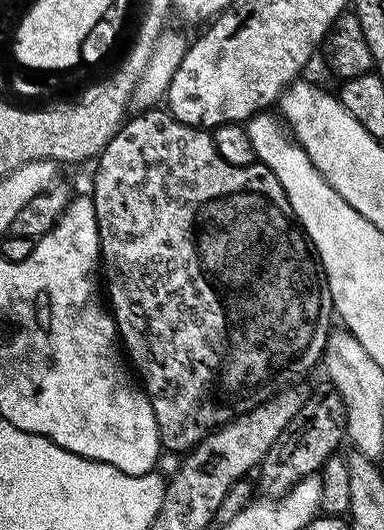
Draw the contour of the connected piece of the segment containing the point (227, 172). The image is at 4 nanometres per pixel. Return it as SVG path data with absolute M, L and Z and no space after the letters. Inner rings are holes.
M142 109L134 114L123 122L122 128L115 133L112 141L108 141L101 155L97 156L98 168L94 171L92 198L98 226L100 267L104 272L104 295L118 327L125 358L136 372L142 390L150 398L152 413L156 413L158 436L163 448L167 452L185 453L191 451L205 435L273 399L289 384L286 382L293 375L306 375L317 363L319 366L326 350L326 338L332 330L330 319L332 320L334 302L330 300L328 281L322 273L318 254L313 249L306 249L303 255L298 252L298 246L304 243L304 239L296 233L294 210L292 205L288 205L284 185L276 181L276 173L272 173L272 169L257 161L248 165L228 165L228 161L216 153L214 136L209 130L184 125L171 117L165 109ZM301 259L302 283L297 283L298 275L294 270Z

